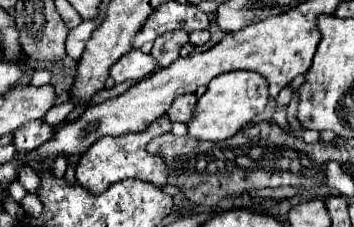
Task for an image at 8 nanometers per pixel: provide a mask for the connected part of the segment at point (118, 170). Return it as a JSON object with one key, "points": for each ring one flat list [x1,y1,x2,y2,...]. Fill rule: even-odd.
{"points":[[160,116,156,122,152,122,152,126,148,126,148,130,144,130,140,134,124,134,118,138,106,136,102,140,98,140,98,146,90,146,90,150,86,154,82,154,82,158,76,164,78,184,94,196,102,194,112,184,116,184,124,178,138,178,138,180,146,180,146,182,154,182,154,184,166,184,166,168,162,166,162,158,154,158,154,156,146,154,146,144,154,136,164,134,164,132,170,132,170,120,166,116]]}

